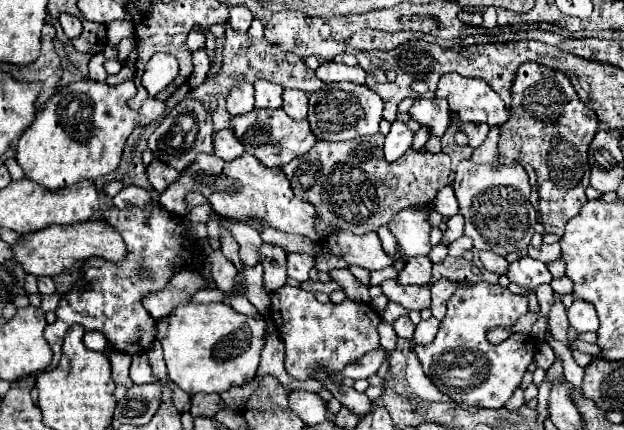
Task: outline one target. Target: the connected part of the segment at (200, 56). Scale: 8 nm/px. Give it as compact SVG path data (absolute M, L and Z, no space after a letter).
M206 48L196 50L192 53L192 61L194 70L188 79L191 88L200 86L207 78L210 60L206 52Z

